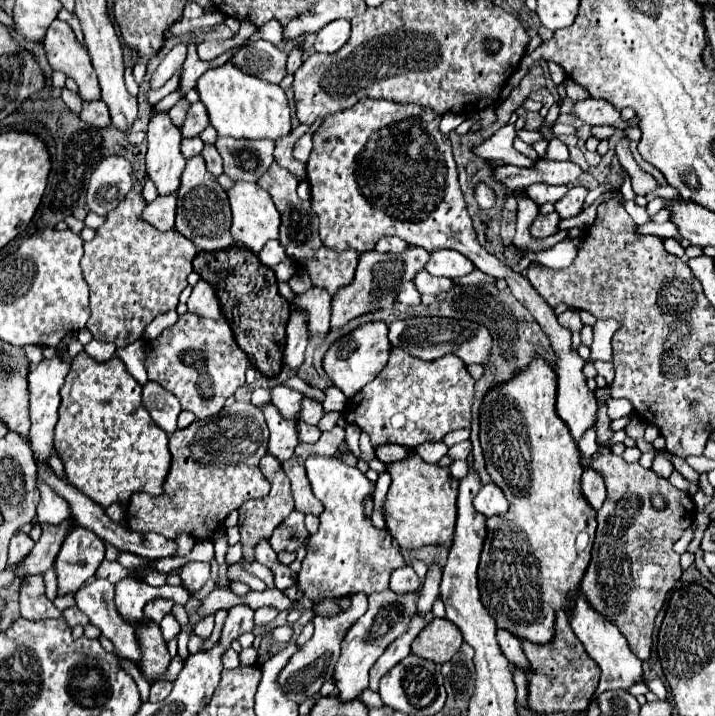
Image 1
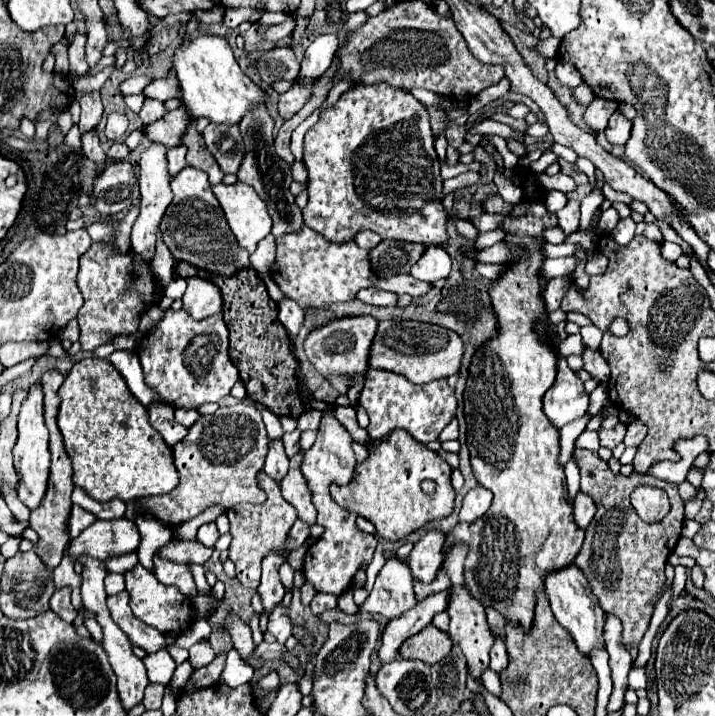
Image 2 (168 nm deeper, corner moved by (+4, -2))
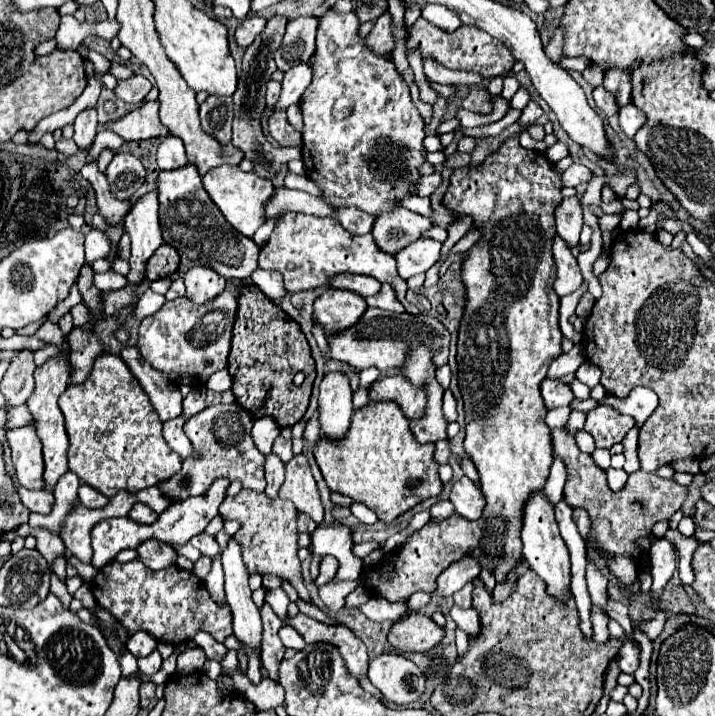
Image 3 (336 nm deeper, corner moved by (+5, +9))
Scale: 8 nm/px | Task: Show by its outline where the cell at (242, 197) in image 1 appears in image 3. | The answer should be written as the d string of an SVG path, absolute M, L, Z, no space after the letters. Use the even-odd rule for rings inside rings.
M218 166L212 168L210 172L206 172L206 176L202 178L202 184L206 188L206 192L210 194L210 198L214 200L214 204L220 208L220 212L224 214L224 218L244 236L252 238L254 232L266 222L266 218L262 216L262 204L266 204L266 200L270 198L270 192L274 190L270 180L258 178L252 172L242 172L238 166Z

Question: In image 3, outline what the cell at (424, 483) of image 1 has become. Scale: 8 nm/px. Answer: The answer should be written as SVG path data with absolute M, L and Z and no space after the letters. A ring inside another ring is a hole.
M376 402L354 412L348 436L344 440L330 442L322 438L316 444L314 456L332 492L366 504L376 512L378 520L390 524L416 504L432 496L440 496L440 464L434 460L434 450L434 444L418 444L418 440L414 440L410 422L398 404Z

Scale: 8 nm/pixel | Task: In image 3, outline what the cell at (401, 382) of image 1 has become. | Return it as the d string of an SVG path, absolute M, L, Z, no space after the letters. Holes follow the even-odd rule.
M404 376L380 378L370 386L370 402L396 402L408 420L418 420L426 410L426 388L414 386Z

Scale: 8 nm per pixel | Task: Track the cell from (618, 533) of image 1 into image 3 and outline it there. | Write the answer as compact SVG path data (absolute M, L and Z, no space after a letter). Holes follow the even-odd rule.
M554 430L552 432L552 446L554 454L560 456L566 464L568 470L568 482L564 486L564 496L570 506L582 506L592 520L592 530L586 540L586 552L588 558L600 568L608 584L616 586L620 592L634 596L640 594L640 580L636 578L632 586L624 586L608 568L608 562L614 556L630 556L636 564L644 564L648 560L648 552L638 546L640 538L650 538L652 528L660 520L670 520L672 514L684 504L688 496L688 488L680 486L674 478L662 478L658 474L648 474L648 472L634 472L630 474L626 486L618 492L608 488L606 472L594 464L594 458L586 452L582 452L574 436L570 436L564 430Z

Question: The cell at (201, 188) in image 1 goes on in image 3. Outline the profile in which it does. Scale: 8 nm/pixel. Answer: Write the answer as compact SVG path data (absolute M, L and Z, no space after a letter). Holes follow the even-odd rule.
M192 164L158 174L158 200L160 200L160 226L164 242L174 246L180 254L198 264L214 268L224 278L246 280L258 268L260 248L252 238L234 230L228 220L218 212L218 206L210 200L200 182L200 174Z

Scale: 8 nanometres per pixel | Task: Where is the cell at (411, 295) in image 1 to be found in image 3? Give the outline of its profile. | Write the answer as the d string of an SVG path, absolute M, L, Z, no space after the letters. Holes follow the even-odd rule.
M342 274L342 276L336 276L332 282L330 282L332 288L340 288L340 290L350 290L350 292L356 292L358 296L362 298L368 298L368 296L374 296L380 292L380 282L374 280L372 276L352 276L352 274Z

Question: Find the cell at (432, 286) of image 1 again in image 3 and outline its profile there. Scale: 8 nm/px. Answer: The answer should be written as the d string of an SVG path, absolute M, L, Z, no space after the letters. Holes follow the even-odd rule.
M288 212L286 216L280 216L270 240L260 250L258 264L264 270L280 272L288 292L302 292L302 290L314 290L318 286L330 286L330 280L338 274L372 276L378 282L388 282L396 290L398 299L409 314L413 316L420 314L419 308L406 300L408 282L398 276L394 256L382 252L376 246L372 234L354 236L346 232L336 220L306 216L300 212Z

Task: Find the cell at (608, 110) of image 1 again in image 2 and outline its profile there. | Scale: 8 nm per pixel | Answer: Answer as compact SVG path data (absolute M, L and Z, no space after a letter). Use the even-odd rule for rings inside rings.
M595 97L595 99L589 103L587 111L585 111L585 121L587 121L587 125L589 125L593 131L597 131L597 133L605 131L607 121L609 121L609 117L615 113L617 105L619 105L617 101L607 101L607 99Z

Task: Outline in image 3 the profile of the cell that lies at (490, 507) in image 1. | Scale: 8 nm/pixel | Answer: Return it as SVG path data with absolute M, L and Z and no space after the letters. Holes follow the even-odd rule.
M462 476L454 484L450 492L450 502L454 504L456 514L464 516L466 520L478 520L482 516L482 508L484 508L482 490L468 476Z

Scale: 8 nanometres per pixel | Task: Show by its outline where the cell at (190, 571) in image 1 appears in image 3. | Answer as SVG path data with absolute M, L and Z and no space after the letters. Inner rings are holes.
M146 540L136 550L138 550L138 558L150 570L168 568L170 564L176 564L176 558L178 558L178 552L172 546L162 544L160 540Z

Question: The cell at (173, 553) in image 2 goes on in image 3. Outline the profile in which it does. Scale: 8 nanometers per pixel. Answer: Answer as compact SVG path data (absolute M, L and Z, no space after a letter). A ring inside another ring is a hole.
M202 532L202 534L196 534L192 540L190 540L190 544L194 546L194 548L198 548L204 556L218 556L218 552L220 552L220 546L218 546L218 542L214 540L214 536L210 536L210 534L206 534L206 532Z

